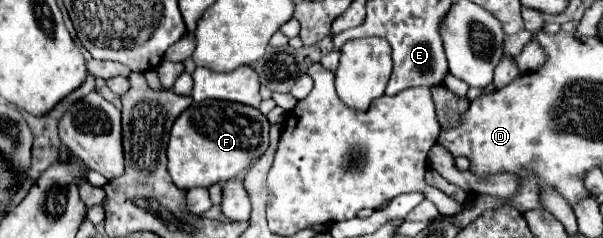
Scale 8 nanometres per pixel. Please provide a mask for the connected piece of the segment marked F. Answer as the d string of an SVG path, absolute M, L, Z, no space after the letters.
M202 100L186 108L174 122L168 142L168 172L178 188L212 186L238 178L268 148L268 118L248 104Z

